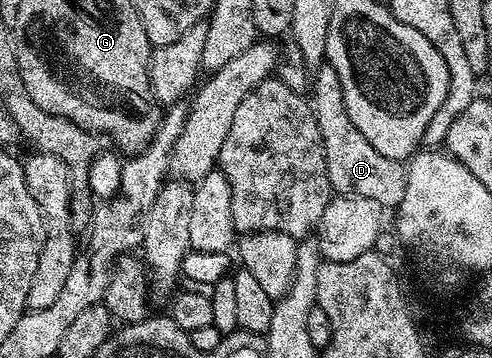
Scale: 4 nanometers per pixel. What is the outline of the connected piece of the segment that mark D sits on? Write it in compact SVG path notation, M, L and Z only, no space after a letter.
M322 63L312 76L311 106L323 137L330 188L338 195L353 194L355 197L371 198L384 209L397 208L403 201L406 168L403 166L402 160L383 157L383 153L379 153L379 149L375 149L375 145L371 145L371 141L367 141L367 137L363 137L363 133L359 133L359 129L355 129L343 99L343 85L339 83L339 73L335 73L335 69L329 63Z

